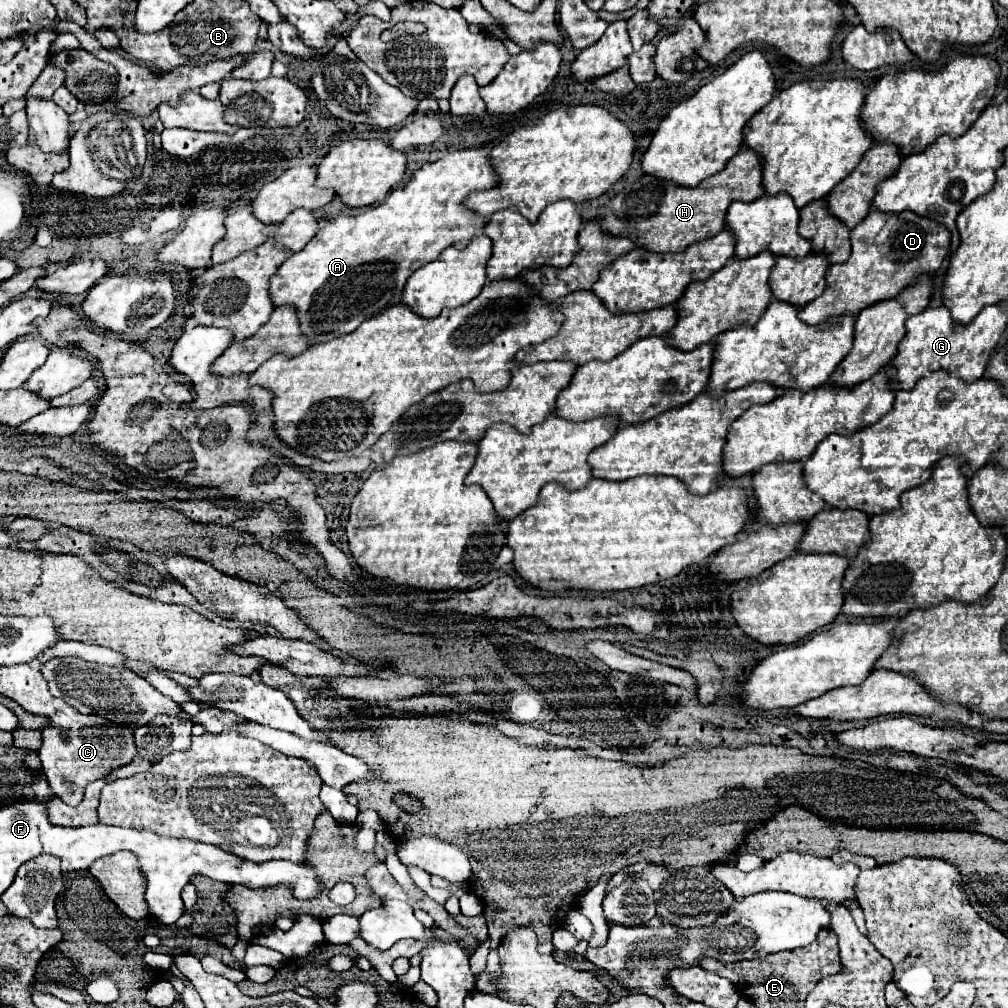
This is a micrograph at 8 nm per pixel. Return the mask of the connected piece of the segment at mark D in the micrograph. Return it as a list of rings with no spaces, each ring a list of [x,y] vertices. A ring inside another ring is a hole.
[[[870,211],[868,217],[850,231],[850,241],[850,259],[840,265],[830,265],[824,293],[798,311],[798,317],[806,325],[820,325],[838,315],[858,315],[878,301],[898,297],[906,287],[916,283],[920,275],[934,275],[950,251],[950,233],[946,227],[910,211]],[[830,291],[834,297],[830,297]]]

